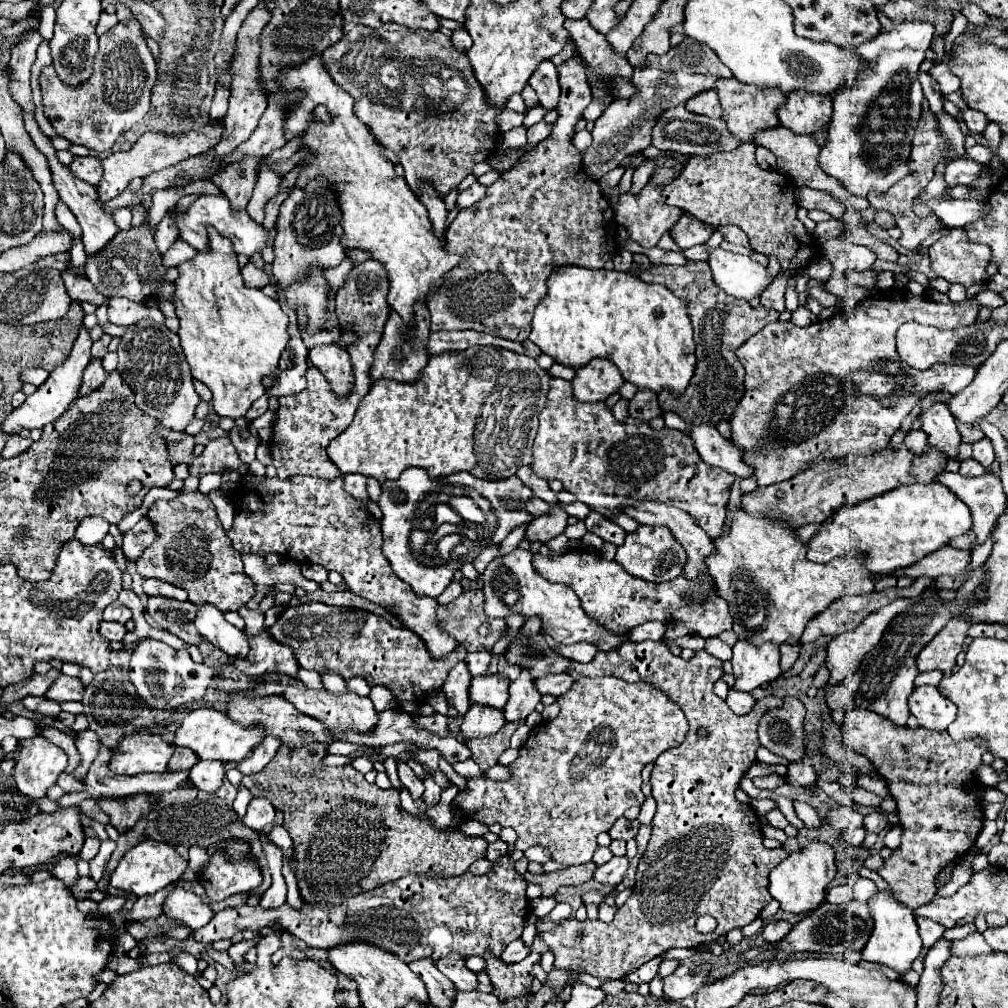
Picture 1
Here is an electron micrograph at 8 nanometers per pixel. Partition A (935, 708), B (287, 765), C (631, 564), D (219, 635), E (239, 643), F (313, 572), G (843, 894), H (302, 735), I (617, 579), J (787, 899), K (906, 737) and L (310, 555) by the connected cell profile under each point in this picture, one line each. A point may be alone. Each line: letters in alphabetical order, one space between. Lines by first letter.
A
B
C
D E
F
G
H
I
J
K
L

